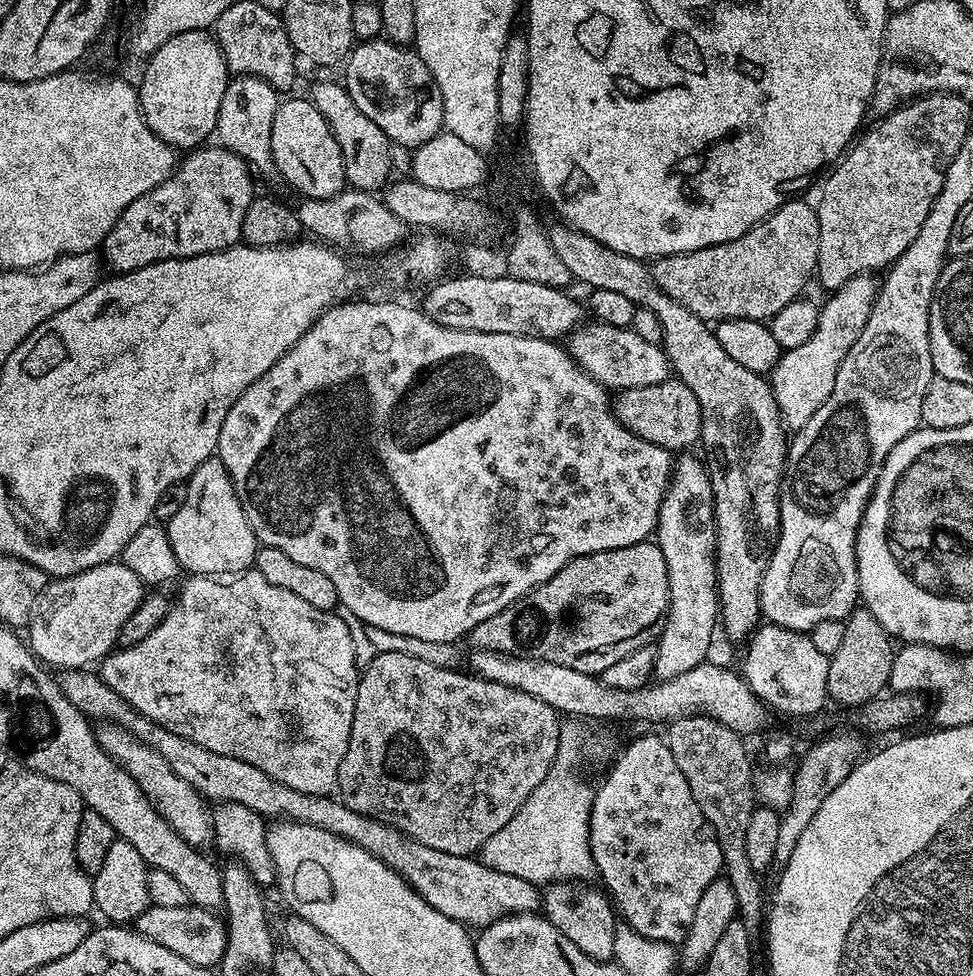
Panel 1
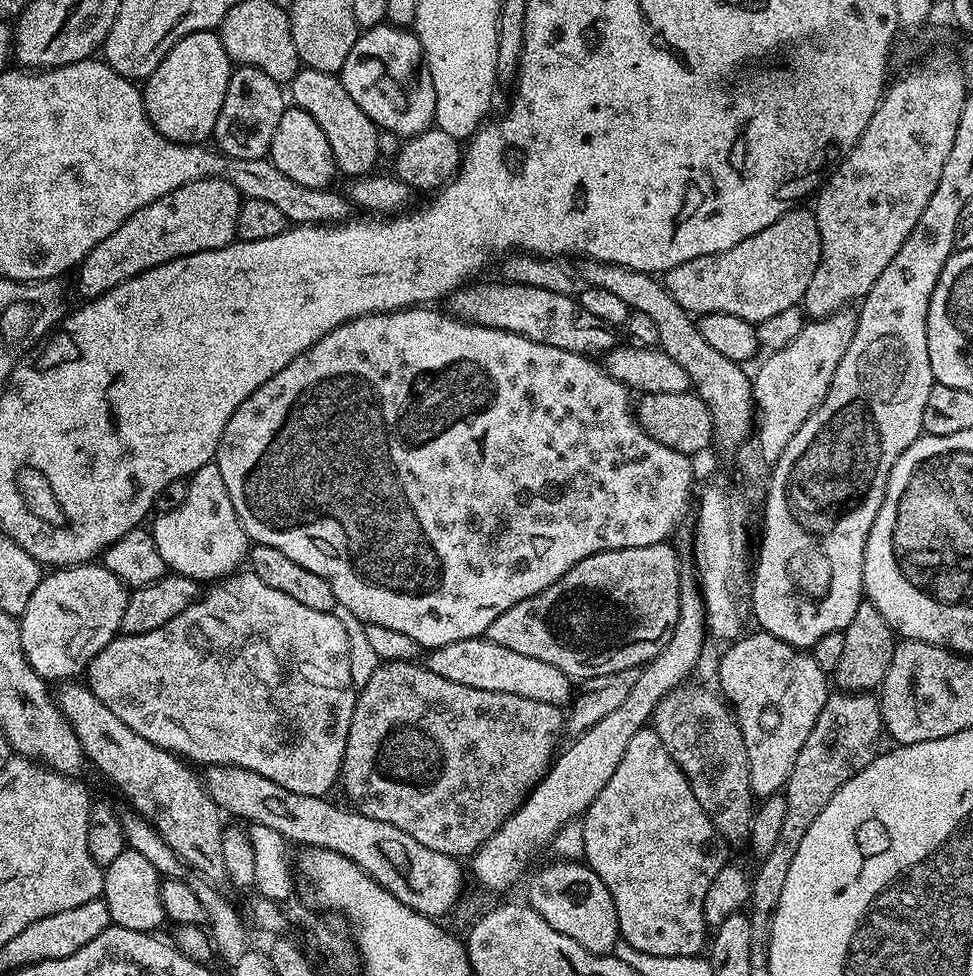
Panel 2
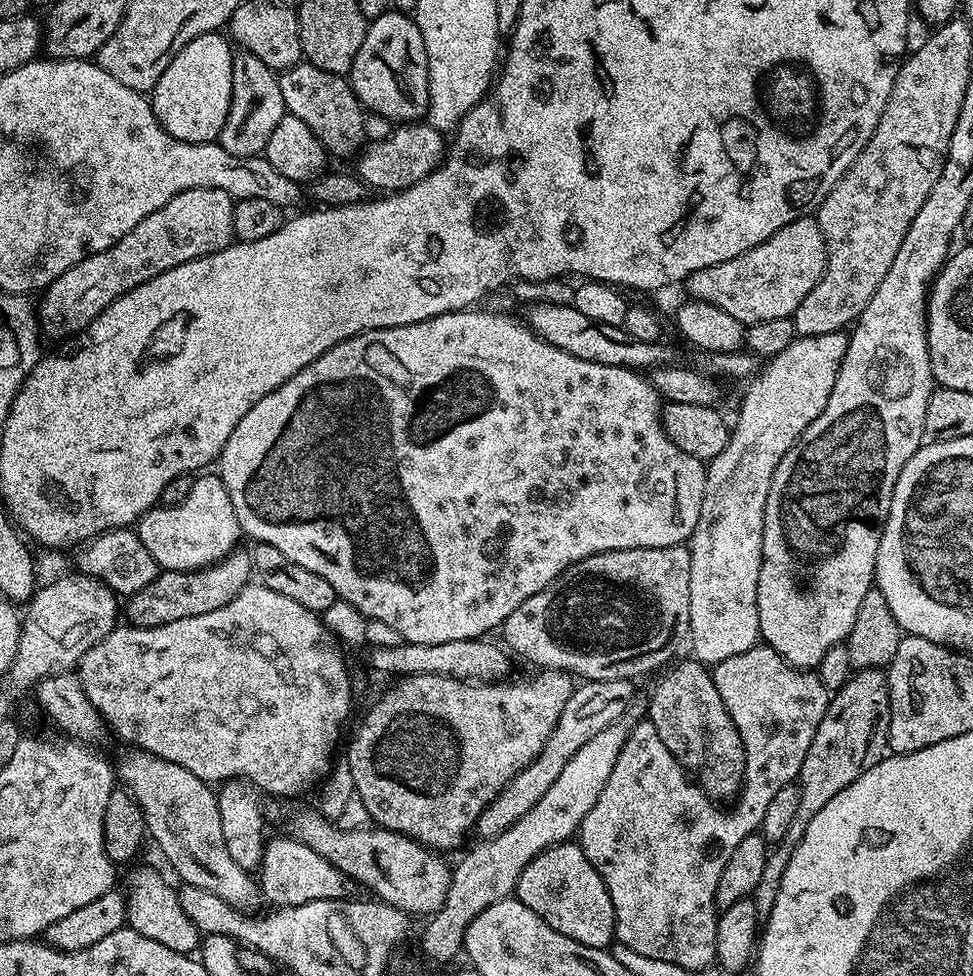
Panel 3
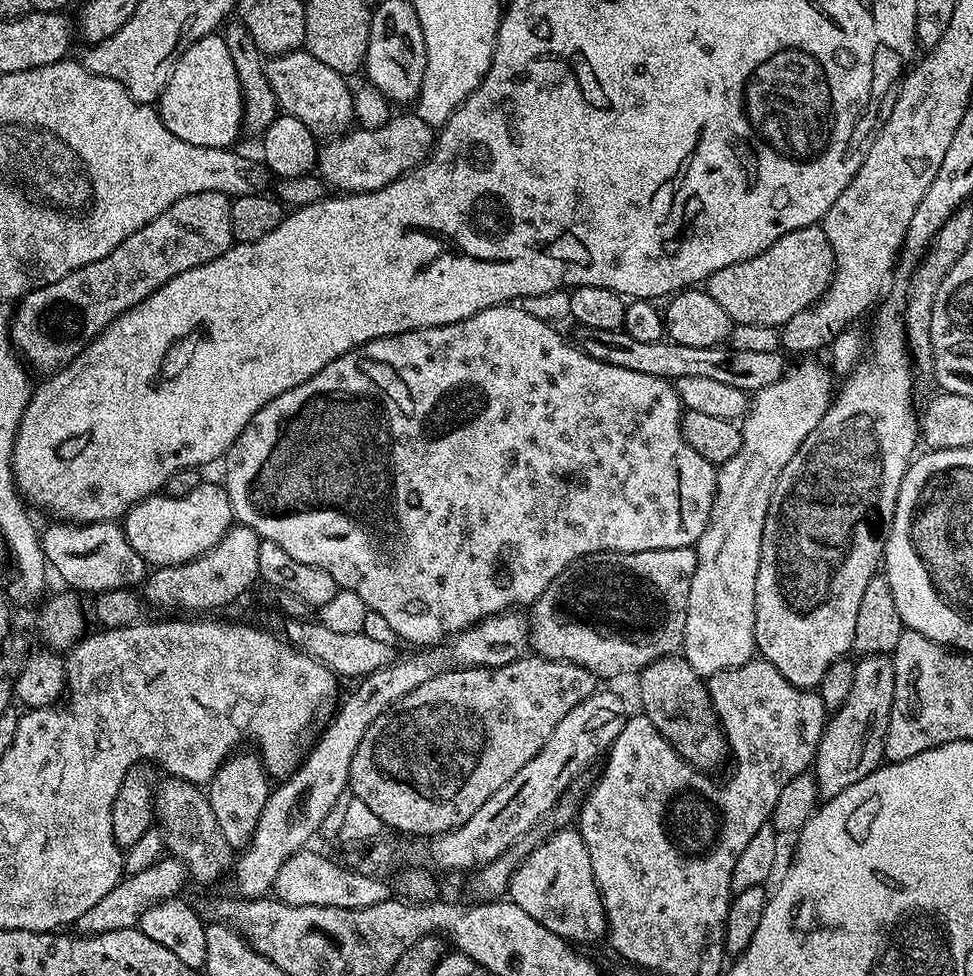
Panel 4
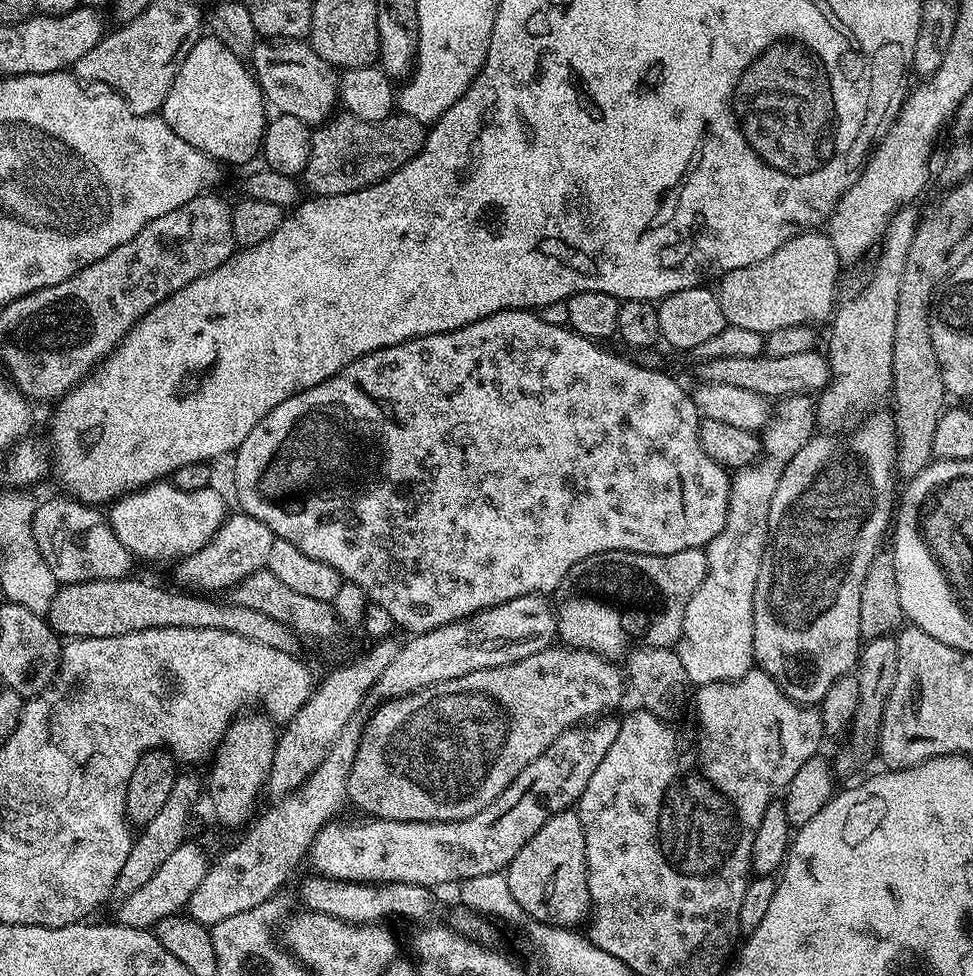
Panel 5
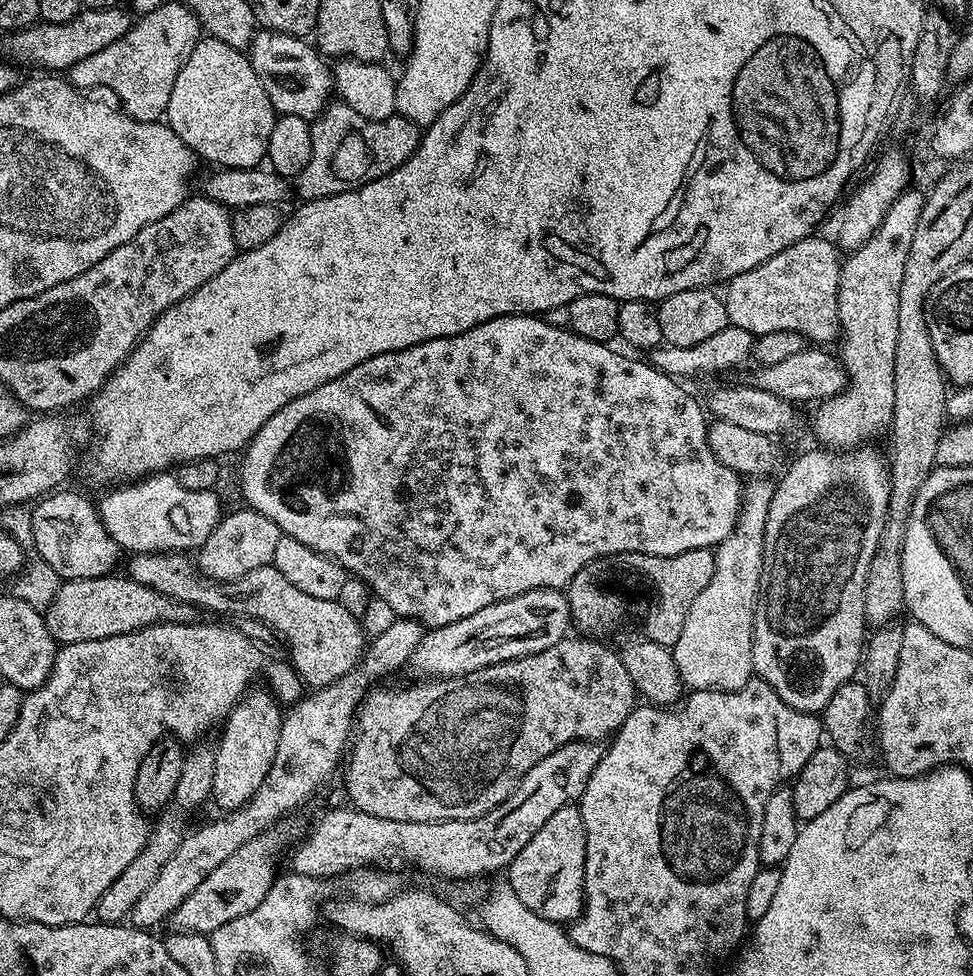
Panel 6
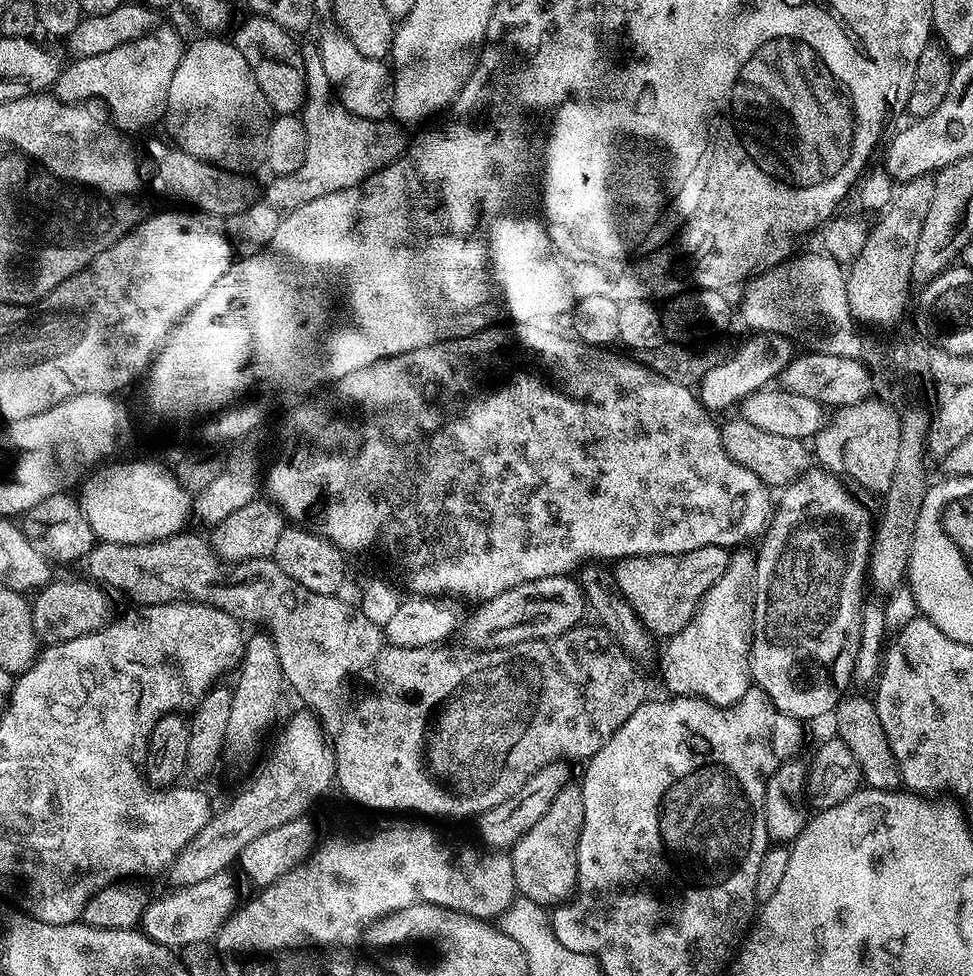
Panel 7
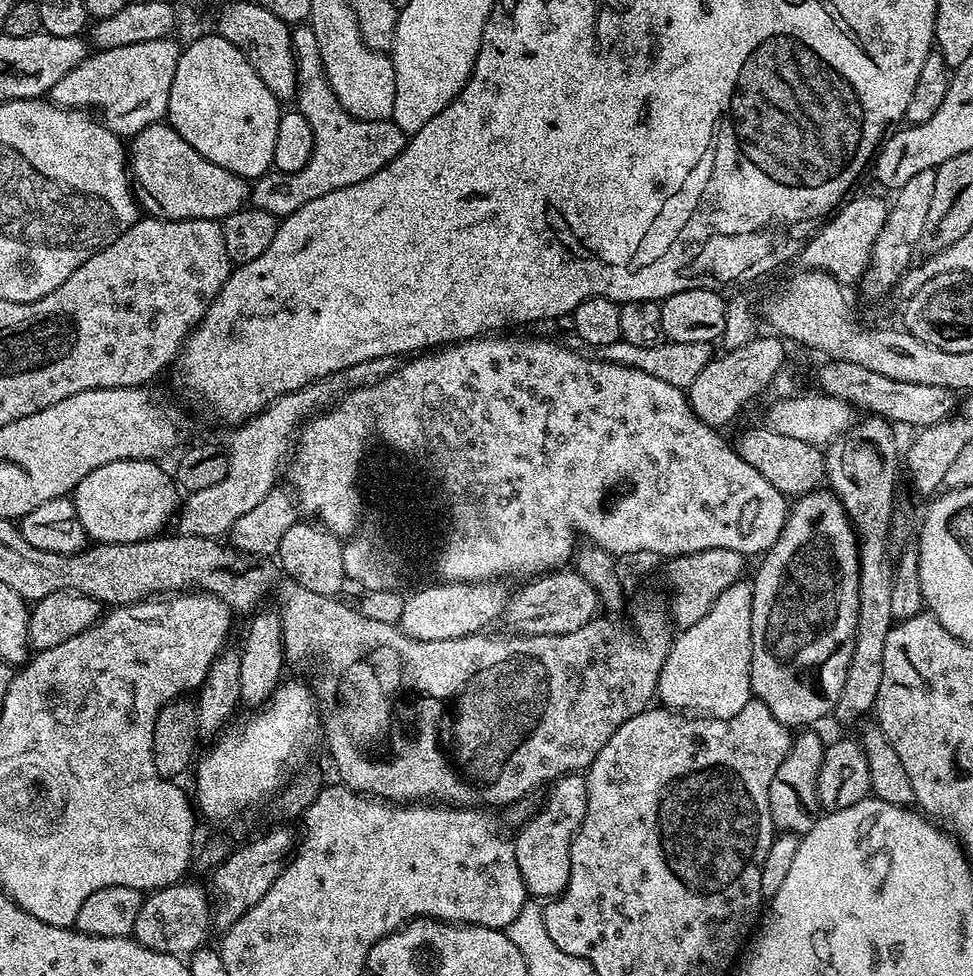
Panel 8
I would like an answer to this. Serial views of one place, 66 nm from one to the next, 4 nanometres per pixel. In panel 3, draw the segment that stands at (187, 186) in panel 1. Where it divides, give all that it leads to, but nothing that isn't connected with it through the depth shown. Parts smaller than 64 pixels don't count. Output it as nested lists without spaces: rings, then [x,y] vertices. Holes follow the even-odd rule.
[[[213,188],[186,190],[182,194],[170,198],[170,202],[166,202],[166,206],[162,206],[162,210],[154,210],[154,214],[142,218],[142,222],[138,222],[138,226],[134,226],[134,230],[130,230],[130,234],[118,238],[118,242],[114,242],[114,246],[110,246],[98,254],[90,254],[85,260],[78,262],[78,266],[70,266],[70,270],[66,270],[66,274],[62,274],[53,284],[43,289],[42,295],[39,297],[41,300],[38,300],[38,323],[43,335],[45,337],[75,337],[88,328],[90,322],[94,322],[94,318],[98,314],[102,314],[102,310],[106,310],[106,306],[110,306],[115,300],[122,298],[122,294],[134,290],[134,286],[142,286],[142,282],[150,282],[150,278],[170,270],[174,266],[182,266],[182,262],[190,262],[194,258],[202,258],[206,254],[214,254],[218,250],[228,247],[234,240],[233,226],[234,201],[222,190]]]

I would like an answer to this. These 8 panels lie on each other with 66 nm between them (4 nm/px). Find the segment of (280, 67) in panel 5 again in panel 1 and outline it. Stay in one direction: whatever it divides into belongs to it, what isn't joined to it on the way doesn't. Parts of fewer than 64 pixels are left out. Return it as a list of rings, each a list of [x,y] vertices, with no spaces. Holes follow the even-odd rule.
[[[320,80],[312,88],[310,93],[312,105],[326,118],[334,138],[338,142],[338,148],[342,150],[346,181],[357,192],[379,193],[389,183],[392,172],[392,151],[394,145],[378,125],[370,122],[358,106],[354,106],[354,98],[344,89],[343,83],[332,80]]]

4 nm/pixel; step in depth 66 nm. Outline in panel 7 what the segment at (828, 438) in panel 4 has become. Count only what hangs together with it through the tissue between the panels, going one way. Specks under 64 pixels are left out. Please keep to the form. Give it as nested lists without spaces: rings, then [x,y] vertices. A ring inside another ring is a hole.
[[[809,470],[779,493],[756,557],[756,601],[752,619],[752,682],[786,714],[809,722],[832,714],[853,683],[866,597],[868,555],[872,553],[874,516],[848,493],[849,485],[827,470]]]

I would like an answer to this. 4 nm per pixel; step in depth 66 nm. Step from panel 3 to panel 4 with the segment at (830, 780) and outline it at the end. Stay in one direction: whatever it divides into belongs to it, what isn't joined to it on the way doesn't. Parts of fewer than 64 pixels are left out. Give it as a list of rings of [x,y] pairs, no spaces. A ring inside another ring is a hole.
[[[870,654],[860,656],[855,661],[855,665],[854,682],[851,683],[850,694],[846,695],[840,708],[827,717],[824,733],[816,747],[814,775],[821,801],[832,800],[838,794],[842,794],[842,790],[854,786],[854,782],[862,782],[862,778],[866,778],[866,774],[879,768],[885,759],[886,730],[890,726],[890,714],[894,706],[894,686],[896,685],[894,662],[891,655]]]

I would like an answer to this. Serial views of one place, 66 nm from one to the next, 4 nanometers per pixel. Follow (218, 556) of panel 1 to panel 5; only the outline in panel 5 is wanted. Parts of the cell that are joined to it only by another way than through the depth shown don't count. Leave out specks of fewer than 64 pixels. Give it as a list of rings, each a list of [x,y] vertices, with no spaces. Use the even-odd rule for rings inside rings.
[[[157,482],[138,492],[121,496],[111,505],[110,523],[114,534],[133,557],[144,560],[172,560],[179,562],[194,554],[214,538],[226,519],[224,496],[209,486],[187,492],[178,490],[170,482]]]

